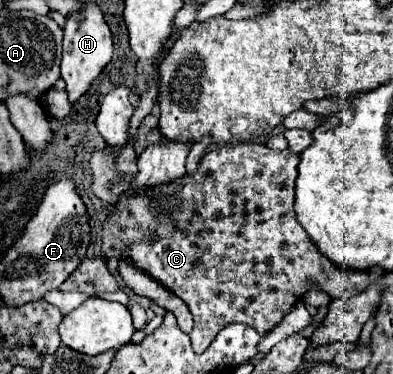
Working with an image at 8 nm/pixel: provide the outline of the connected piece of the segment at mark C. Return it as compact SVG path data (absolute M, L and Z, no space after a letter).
M242 143L242 145L236 145L236 147L222 147L218 151L210 151L200 161L198 171L194 175L184 175L176 183L168 183L164 187L150 187L150 189L142 191L140 195L132 195L132 197L122 195L118 199L118 205L108 215L108 219L104 223L102 253L108 259L110 257L120 257L122 253L128 253L130 259L132 259L132 263L136 267L140 267L142 271L146 271L148 275L152 275L154 279L158 279L164 287L168 287L170 291L174 291L188 305L188 309L190 309L190 313L194 317L194 327L190 331L194 353L204 353L206 347L216 339L216 335L220 333L220 329L224 325L230 325L230 323L250 325L250 327L254 327L264 337L304 297L304 293L308 291L308 283L312 287L320 287L332 299L350 299L350 297L356 297L360 291L364 291L368 287L368 273L366 271L352 271L352 273L342 271L330 259L326 259L324 255L320 255L318 247L314 247L314 243L308 237L308 233L300 227L300 223L296 219L296 213L294 213L294 183L296 183L296 175L298 175L298 163L300 163L300 155L294 153L294 151L290 151L290 149L286 149L286 151L274 151L274 149L266 147L266 145L252 145L252 143Z

